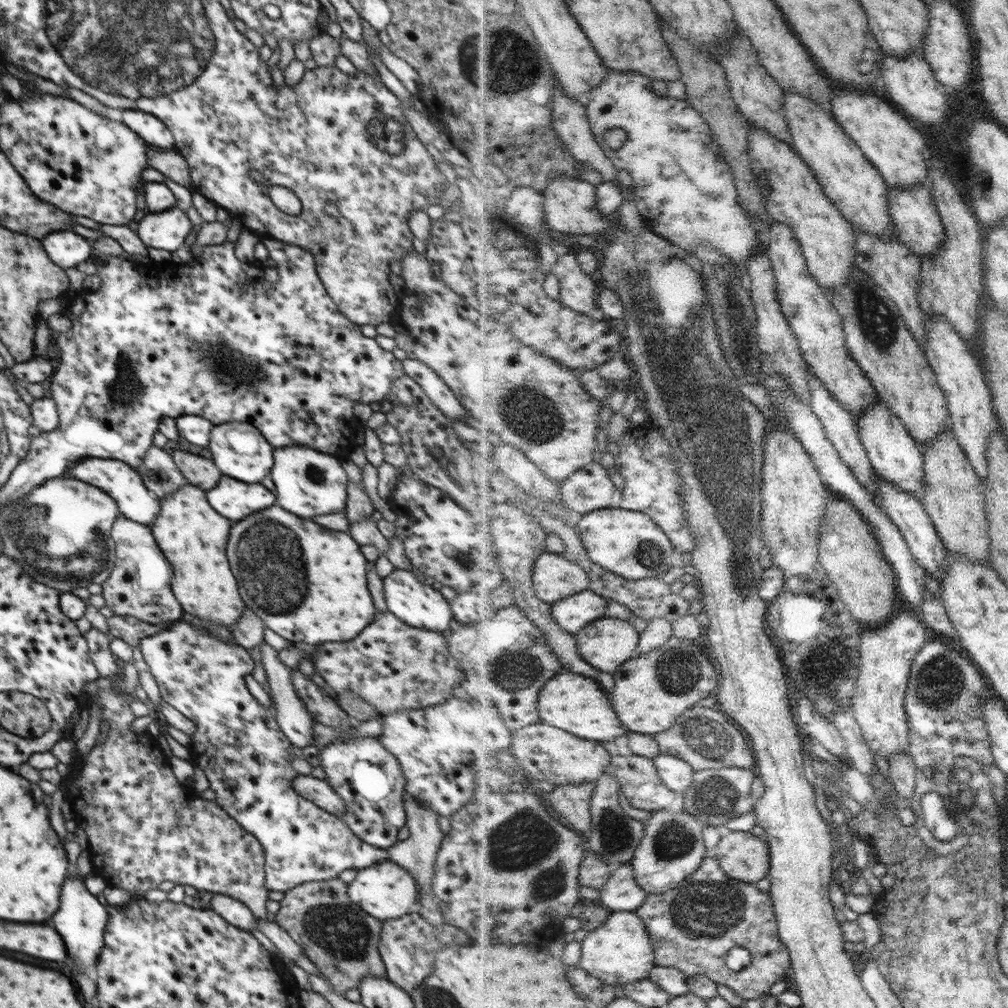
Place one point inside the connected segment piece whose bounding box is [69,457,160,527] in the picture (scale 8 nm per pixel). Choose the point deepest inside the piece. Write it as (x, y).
(116, 478)

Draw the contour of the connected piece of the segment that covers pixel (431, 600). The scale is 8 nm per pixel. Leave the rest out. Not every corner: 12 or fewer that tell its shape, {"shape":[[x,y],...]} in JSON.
{"shape":[[394,569],[383,578],[388,610],[402,622],[447,633],[454,624],[449,601]]}

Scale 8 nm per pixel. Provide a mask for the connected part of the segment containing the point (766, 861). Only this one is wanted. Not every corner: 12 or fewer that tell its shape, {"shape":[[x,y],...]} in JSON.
{"shape":[[726,830],[717,856],[728,876],[758,884],[771,873],[771,846]]}

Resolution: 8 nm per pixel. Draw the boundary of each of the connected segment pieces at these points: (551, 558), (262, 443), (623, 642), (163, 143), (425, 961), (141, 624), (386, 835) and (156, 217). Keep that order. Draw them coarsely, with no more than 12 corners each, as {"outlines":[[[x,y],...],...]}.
{"outlines":[[[545,552],[535,583],[554,605],[589,590],[592,580],[564,553]],[[239,420],[213,425],[210,450],[222,474],[260,482],[274,448]],[[599,618],[576,635],[582,656],[616,674],[635,657],[632,622]],[[124,110],[122,122],[159,150],[173,150],[170,129],[154,115]],[[417,910],[381,923],[386,978],[410,993],[442,946]],[[135,616],[107,618],[110,634],[138,648],[143,638],[172,624],[150,625]],[[379,736],[321,749],[348,828],[375,847],[406,825],[406,779]],[[178,207],[137,218],[138,238],[170,252],[192,230]]]}

